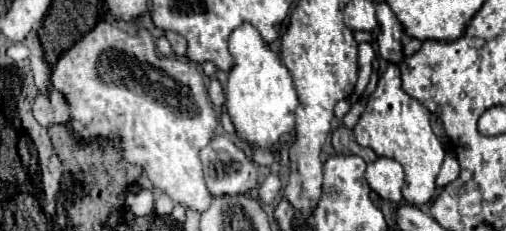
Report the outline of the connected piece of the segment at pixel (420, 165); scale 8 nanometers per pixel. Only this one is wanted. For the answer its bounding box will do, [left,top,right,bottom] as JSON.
[353,65,445,207]

